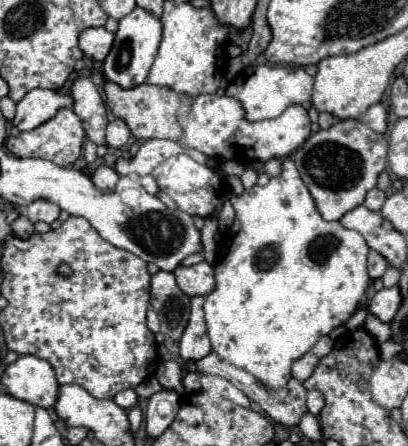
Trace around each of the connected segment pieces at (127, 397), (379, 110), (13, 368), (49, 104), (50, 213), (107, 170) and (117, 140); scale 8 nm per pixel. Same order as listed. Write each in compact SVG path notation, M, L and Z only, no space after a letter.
M122 390L122 392L118 392L118 394L114 396L114 402L116 402L120 408L130 410L130 408L134 408L134 406L136 406L138 396L136 396L136 392L134 392L134 390Z
M372 104L366 112L364 112L364 116L360 118L364 124L368 124L368 128L372 128L374 132L378 132L378 134L384 134L386 132L386 108L384 108L384 104Z
M20 356L12 362L2 376L8 394L26 400L34 406L52 408L58 400L58 380L48 360L38 356Z
M34 88L18 102L12 124L18 130L34 130L36 126L52 120L58 110L72 106L73 100L69 95L60 94L56 90Z
M36 200L32 204L28 204L26 208L26 216L32 220L32 222L38 222L38 220L44 220L48 224L52 224L58 216L60 216L60 208L48 200Z
M102 164L102 166L98 166L98 168L94 170L92 182L94 182L96 188L100 188L102 192L110 192L110 190L116 186L116 182L118 182L118 174L116 174L114 168Z
M114 118L114 120L108 124L108 128L106 128L106 144L108 144L110 148L120 148L120 146L128 144L128 140L130 140L130 130L128 130L128 126L124 124L124 120Z

